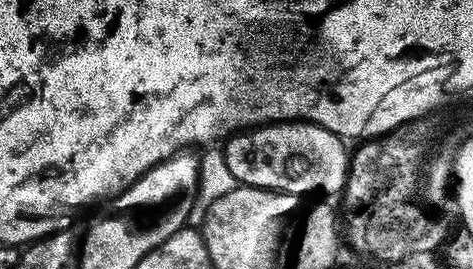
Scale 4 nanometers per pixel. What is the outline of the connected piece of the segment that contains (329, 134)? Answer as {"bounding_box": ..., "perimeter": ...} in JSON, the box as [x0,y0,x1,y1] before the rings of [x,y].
{"bounding_box":[221,121,348,193],"perimeter":[[[271,121],[268,125],[256,125],[253,129],[243,129],[227,138],[221,146],[224,163],[232,175],[236,175],[239,186],[251,185],[253,189],[273,189],[276,193],[338,193],[348,185],[348,149],[346,141],[332,131],[314,125],[310,121]]]}

